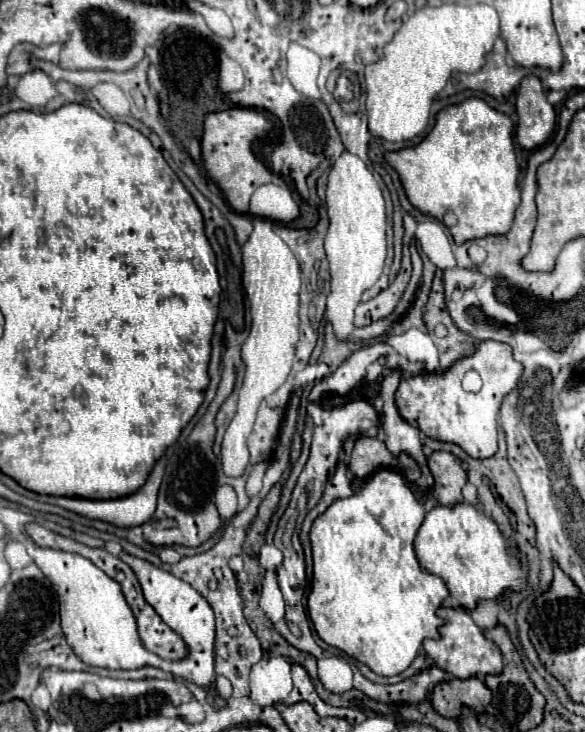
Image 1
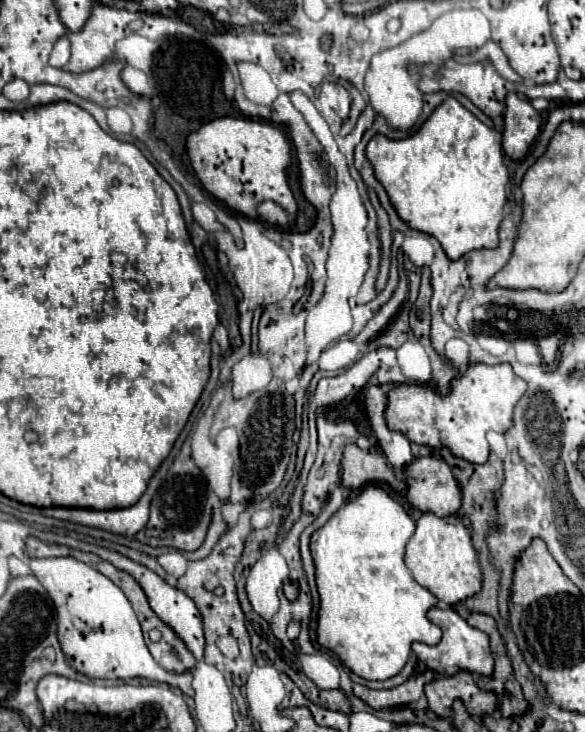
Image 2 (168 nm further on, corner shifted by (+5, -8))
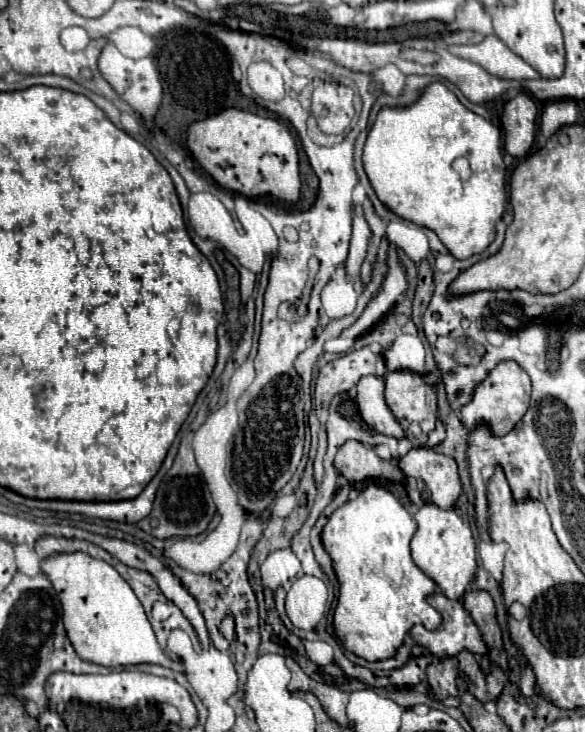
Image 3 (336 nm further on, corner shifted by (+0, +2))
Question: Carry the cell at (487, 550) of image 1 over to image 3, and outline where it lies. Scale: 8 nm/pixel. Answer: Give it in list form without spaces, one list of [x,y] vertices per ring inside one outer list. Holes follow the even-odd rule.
[[[434,503],[422,505],[414,513],[414,519],[418,523],[418,529],[410,543],[414,563],[442,589],[448,599],[460,599],[474,579],[478,567],[476,543],[470,525],[454,509],[440,509]]]

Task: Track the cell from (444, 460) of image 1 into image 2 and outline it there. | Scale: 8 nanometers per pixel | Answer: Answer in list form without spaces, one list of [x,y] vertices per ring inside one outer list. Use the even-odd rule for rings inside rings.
[[[417,457],[405,467],[405,479],[407,479],[407,501],[411,507],[419,511],[427,511],[439,517],[447,517],[459,511],[461,507],[461,489],[455,481],[451,467],[435,457]]]

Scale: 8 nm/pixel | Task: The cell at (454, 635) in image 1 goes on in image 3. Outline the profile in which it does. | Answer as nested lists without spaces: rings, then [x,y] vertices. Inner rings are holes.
[[[432,593],[432,597],[428,597],[428,603],[442,615],[442,625],[436,631],[428,631],[422,625],[414,625],[410,635],[414,637],[414,641],[422,647],[426,647],[432,655],[446,659],[446,657],[456,657],[460,651],[468,649],[474,655],[486,655],[488,647],[482,639],[482,633],[478,629],[478,625],[472,621],[472,615],[464,609],[464,605],[460,601],[452,601],[442,593]]]

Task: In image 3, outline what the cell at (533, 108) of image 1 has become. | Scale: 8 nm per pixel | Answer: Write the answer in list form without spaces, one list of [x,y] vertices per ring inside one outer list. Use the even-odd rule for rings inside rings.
[[[526,93],[512,97],[504,105],[502,113],[502,129],[504,129],[504,149],[512,157],[524,157],[536,133],[536,103]]]

